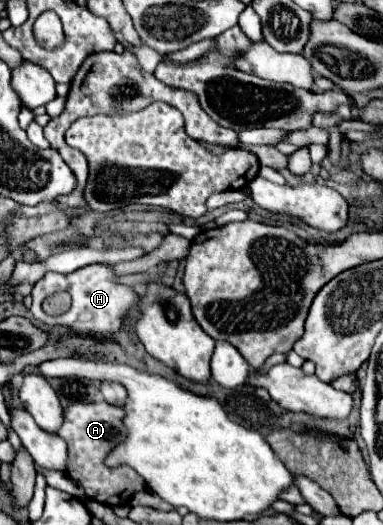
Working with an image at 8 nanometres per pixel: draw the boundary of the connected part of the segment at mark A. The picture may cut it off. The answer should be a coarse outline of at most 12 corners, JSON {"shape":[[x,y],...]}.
{"shape":[[71,403],[57,435],[67,477],[103,505],[145,489],[131,467],[103,457],[123,441],[123,409]]}

